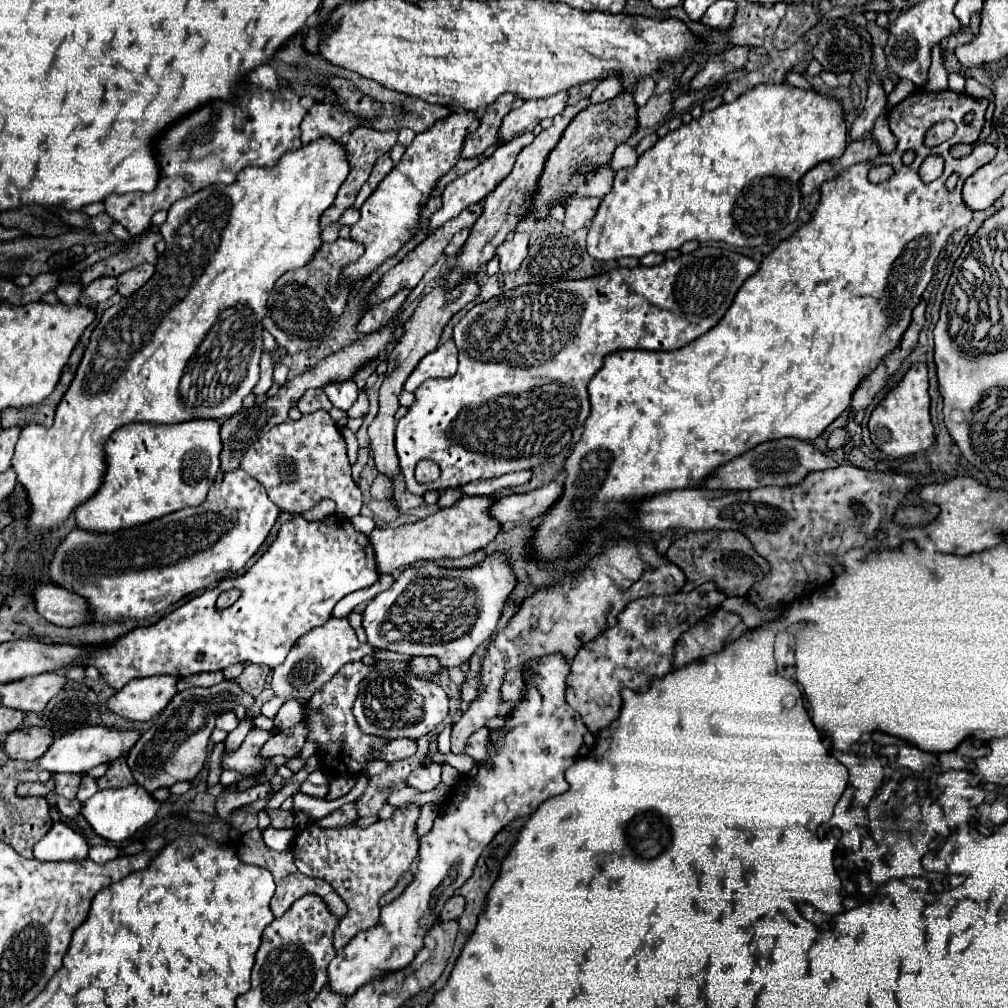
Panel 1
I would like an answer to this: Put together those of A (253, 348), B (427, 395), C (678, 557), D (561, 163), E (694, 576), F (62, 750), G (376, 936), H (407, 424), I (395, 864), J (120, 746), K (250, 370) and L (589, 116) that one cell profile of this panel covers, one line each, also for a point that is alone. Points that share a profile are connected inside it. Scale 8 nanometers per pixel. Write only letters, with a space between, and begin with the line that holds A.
A K
B H
C E
D L
F J
G
I

